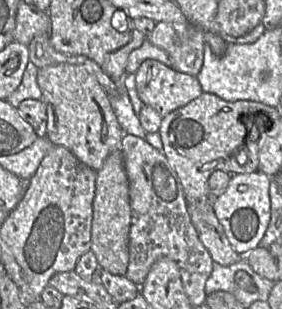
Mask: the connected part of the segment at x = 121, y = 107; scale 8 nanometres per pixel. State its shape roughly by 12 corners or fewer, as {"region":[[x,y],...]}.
{"region":[[124,77],[115,81],[109,102],[124,134],[144,139]]}

